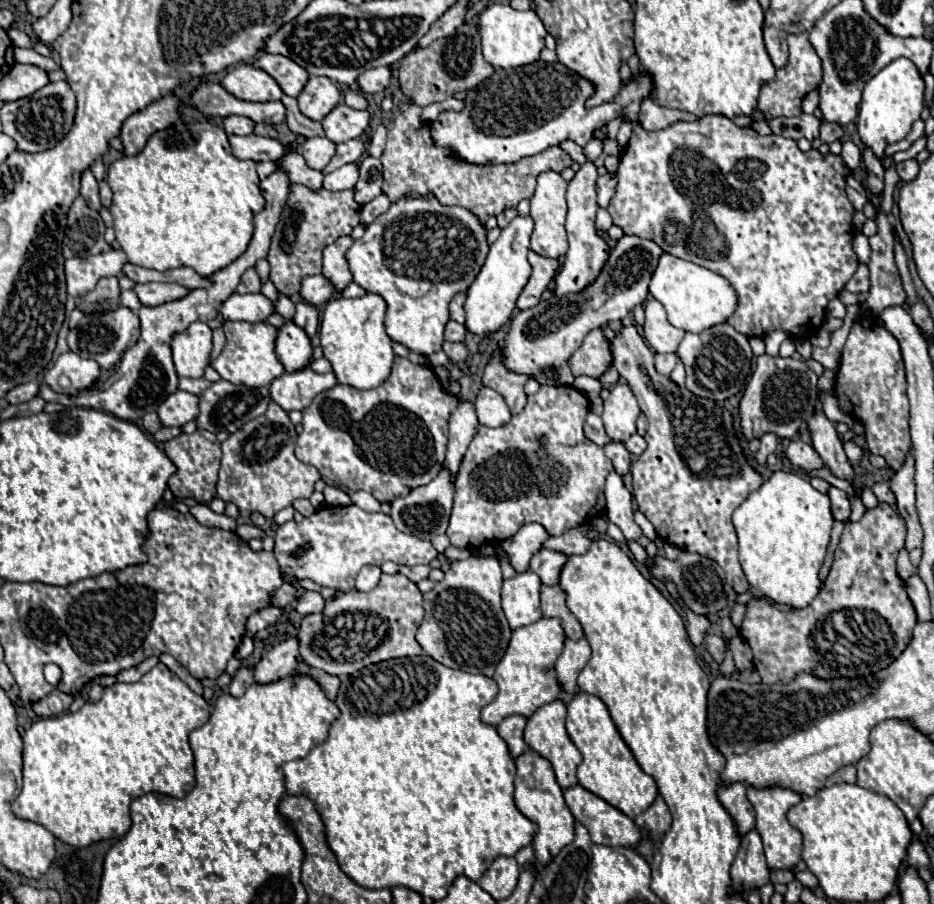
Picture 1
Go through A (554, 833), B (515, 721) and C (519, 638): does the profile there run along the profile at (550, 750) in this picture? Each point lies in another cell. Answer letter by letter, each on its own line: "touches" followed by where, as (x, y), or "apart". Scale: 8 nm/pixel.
A: touches (551, 765)
B: touches (523, 734)
C: touches (541, 706)

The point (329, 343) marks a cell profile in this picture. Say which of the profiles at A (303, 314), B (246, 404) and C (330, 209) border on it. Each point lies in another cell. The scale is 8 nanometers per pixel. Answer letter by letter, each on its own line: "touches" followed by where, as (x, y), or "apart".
A: touches (319, 322)
B: apart
C: apart

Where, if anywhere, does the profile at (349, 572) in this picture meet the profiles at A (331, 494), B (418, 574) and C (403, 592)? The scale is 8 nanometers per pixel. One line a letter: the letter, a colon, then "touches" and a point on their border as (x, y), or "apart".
A: touches (338, 505)
B: touches (414, 565)
C: touches (345, 591)

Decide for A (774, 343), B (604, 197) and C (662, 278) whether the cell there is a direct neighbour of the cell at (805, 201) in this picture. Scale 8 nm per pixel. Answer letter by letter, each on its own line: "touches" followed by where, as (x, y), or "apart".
A: touches (778, 330)
B: touches (614, 191)
C: touches (713, 271)

